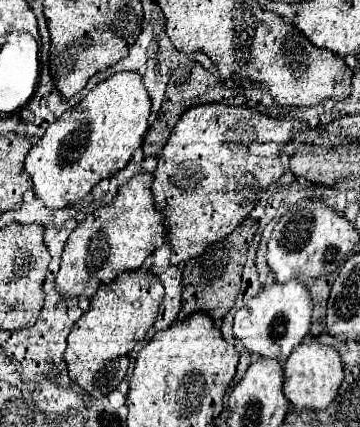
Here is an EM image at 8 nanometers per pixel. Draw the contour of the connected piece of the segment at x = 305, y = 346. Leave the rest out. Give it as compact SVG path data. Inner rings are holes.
M304 341L298 351L290 355L284 363L284 395L294 405L294 409L320 411L328 409L338 395L338 389L344 381L344 367L340 355L332 347L322 345L320 341Z

